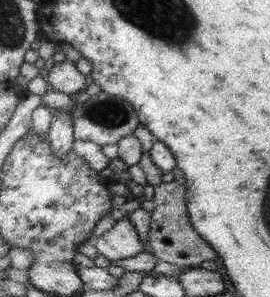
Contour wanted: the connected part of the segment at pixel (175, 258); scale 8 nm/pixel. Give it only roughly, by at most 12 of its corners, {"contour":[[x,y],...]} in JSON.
{"contour":[[184,186],[154,187],[146,251],[195,268],[216,253],[189,222]]}

